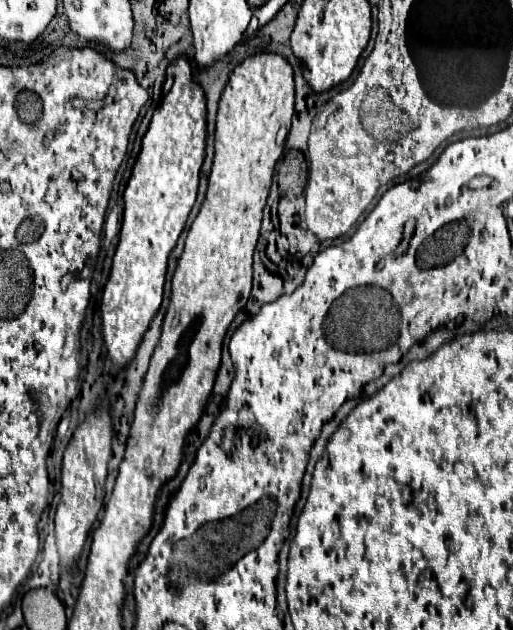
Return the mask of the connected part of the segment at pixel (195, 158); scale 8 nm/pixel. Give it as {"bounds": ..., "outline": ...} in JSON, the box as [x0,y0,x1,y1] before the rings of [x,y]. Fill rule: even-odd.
{"bounds":[101,56,207,370],"outline":[[[179,56],[167,68],[167,80],[163,82],[163,88],[167,90],[163,92],[161,102],[153,114],[151,126],[143,138],[143,146],[141,146],[139,158],[133,168],[133,176],[125,190],[125,216],[123,216],[123,226],[119,234],[119,246],[113,258],[111,278],[103,292],[103,304],[101,304],[103,338],[105,338],[111,364],[115,364],[115,370],[121,370],[125,364],[129,364],[135,358],[139,342],[145,330],[149,328],[151,318],[155,316],[155,312],[159,310],[163,302],[163,282],[165,282],[167,258],[169,258],[169,252],[175,248],[177,238],[183,232],[189,212],[195,204],[199,170],[205,158],[205,138],[207,138],[205,92],[193,80],[191,64],[185,56]]]}

